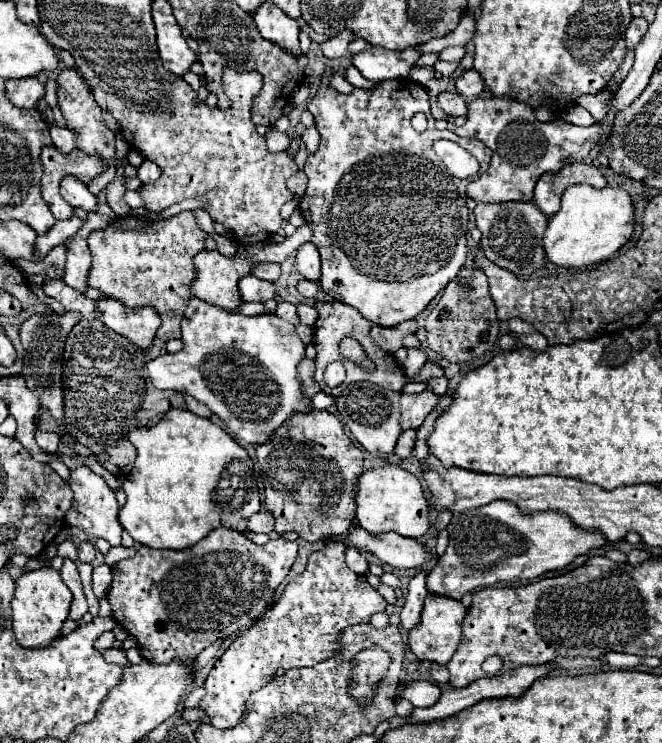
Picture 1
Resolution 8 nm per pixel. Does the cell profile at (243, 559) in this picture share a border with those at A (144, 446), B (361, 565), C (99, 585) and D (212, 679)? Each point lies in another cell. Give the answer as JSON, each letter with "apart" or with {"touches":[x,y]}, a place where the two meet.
{"A":{"touches":[197,542]},"B":"apart","C":{"touches":[111,581]},"D":{"touches":[263,614]}}

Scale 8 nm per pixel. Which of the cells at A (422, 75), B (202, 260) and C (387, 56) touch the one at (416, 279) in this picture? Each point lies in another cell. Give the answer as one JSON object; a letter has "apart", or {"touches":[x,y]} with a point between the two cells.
{"A":{"touches":[416,82]},"B":{"touches":[311,231]},"C":{"touches":[394,78]}}

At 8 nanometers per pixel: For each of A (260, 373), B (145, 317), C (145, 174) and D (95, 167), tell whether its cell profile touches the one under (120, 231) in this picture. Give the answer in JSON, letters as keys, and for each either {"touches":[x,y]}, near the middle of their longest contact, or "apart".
{"A":{"touches":[182,318]},"B":{"touches":[138,309]},"C":"apart","D":"apart"}

